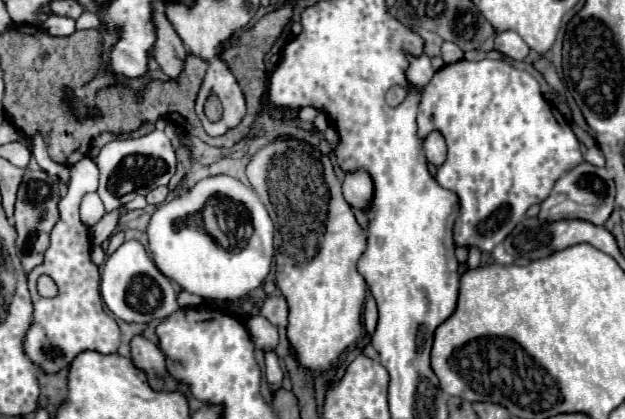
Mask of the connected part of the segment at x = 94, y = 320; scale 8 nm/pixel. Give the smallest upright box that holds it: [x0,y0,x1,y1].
[24,159,120,373]

